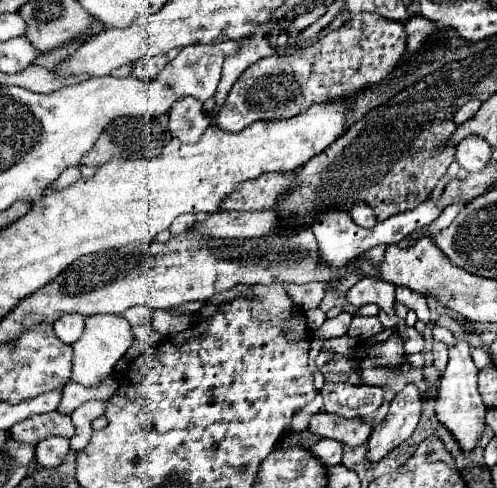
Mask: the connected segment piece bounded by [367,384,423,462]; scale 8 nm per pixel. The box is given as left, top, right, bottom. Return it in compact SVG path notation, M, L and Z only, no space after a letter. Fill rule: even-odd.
M407 384L391 402L389 414L385 420L373 430L369 438L369 452L367 460L377 462L383 456L387 456L395 446L399 446L403 440L407 440L417 424L421 414L421 392L415 384Z

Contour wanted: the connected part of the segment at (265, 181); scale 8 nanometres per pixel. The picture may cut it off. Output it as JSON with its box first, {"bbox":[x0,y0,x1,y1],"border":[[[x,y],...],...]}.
{"bbox":[221,174,293,210],"border":[[[263,174],[257,180],[243,182],[221,206],[221,210],[269,210],[277,196],[291,186],[293,174]]]}

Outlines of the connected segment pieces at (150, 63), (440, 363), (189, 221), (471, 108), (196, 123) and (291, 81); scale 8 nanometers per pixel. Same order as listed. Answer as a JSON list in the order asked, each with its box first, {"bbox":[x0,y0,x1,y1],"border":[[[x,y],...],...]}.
[{"bbox":[133,54,167,80],"border":[[[159,54],[159,56],[151,56],[151,58],[141,58],[133,64],[133,76],[141,78],[141,80],[151,80],[155,78],[167,64],[167,56]]]},{"bbox":[433,342,447,372],"border":[[[435,342],[435,344],[433,344],[433,358],[435,358],[433,366],[435,366],[439,372],[445,370],[445,366],[447,366],[447,344]]]},{"bbox":[169,214,195,234],"border":[[[183,214],[183,216],[175,218],[175,222],[169,226],[169,230],[171,230],[171,234],[181,234],[181,232],[189,230],[193,224],[195,224],[195,216],[193,214]]]},{"bbox":[455,100,481,124],"border":[[[471,100],[471,102],[463,104],[463,106],[455,112],[455,124],[463,124],[463,122],[467,122],[469,118],[473,118],[475,112],[479,110],[479,106],[481,106],[479,100]]]},{"bbox":[169,98,211,142],"border":[[[179,98],[169,112],[169,132],[181,142],[199,142],[199,136],[211,126],[211,116],[205,112],[199,98]]]},{"bbox":[215,14,405,132],"border":[[[359,14],[341,28],[329,32],[309,48],[291,56],[269,56],[251,64],[229,90],[215,126],[225,132],[241,132],[257,120],[291,118],[307,110],[315,102],[327,102],[353,94],[361,88],[385,80],[405,50],[403,22],[383,18],[379,14]]]}]

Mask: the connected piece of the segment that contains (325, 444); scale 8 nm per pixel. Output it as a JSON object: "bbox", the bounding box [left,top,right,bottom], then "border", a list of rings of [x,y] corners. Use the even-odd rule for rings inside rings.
{"bbox":[311,438,343,466],"border":[[[321,438],[311,452],[325,464],[325,466],[333,466],[333,464],[341,464],[343,458],[343,444],[337,440],[329,440],[329,438]]]}

